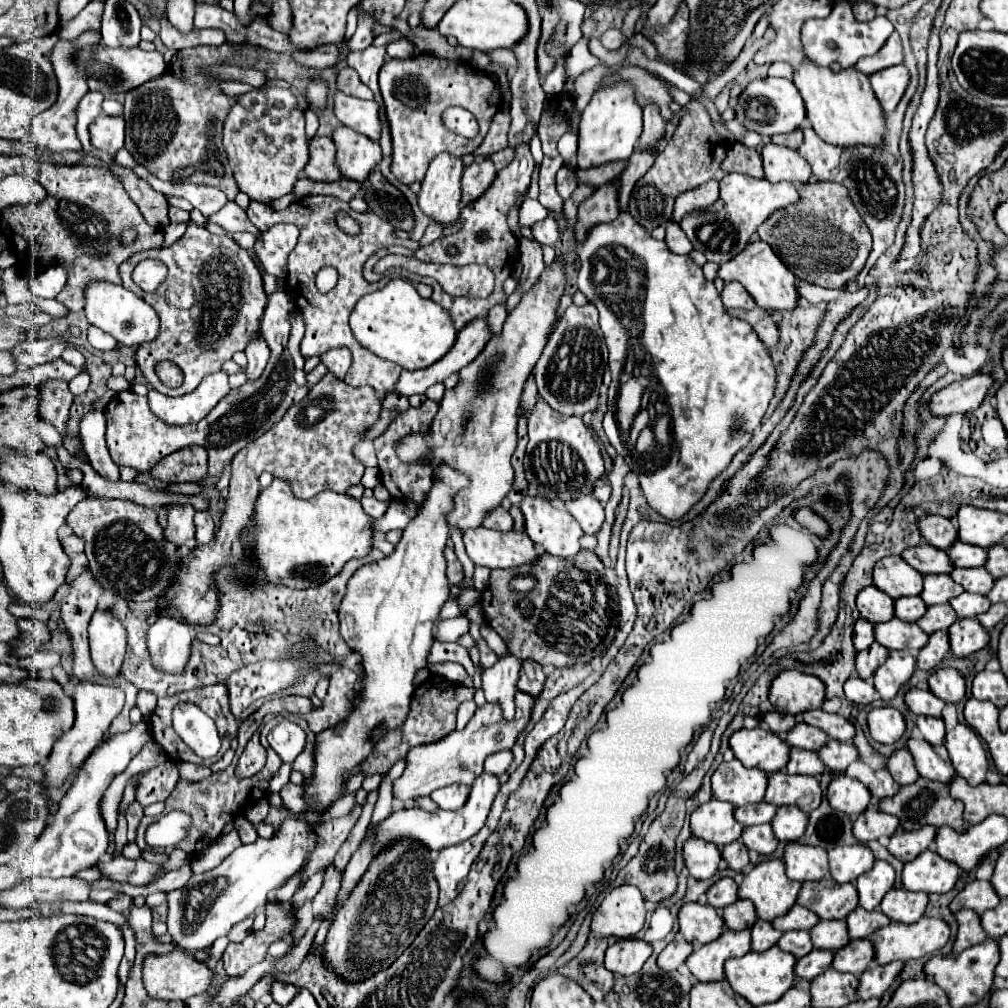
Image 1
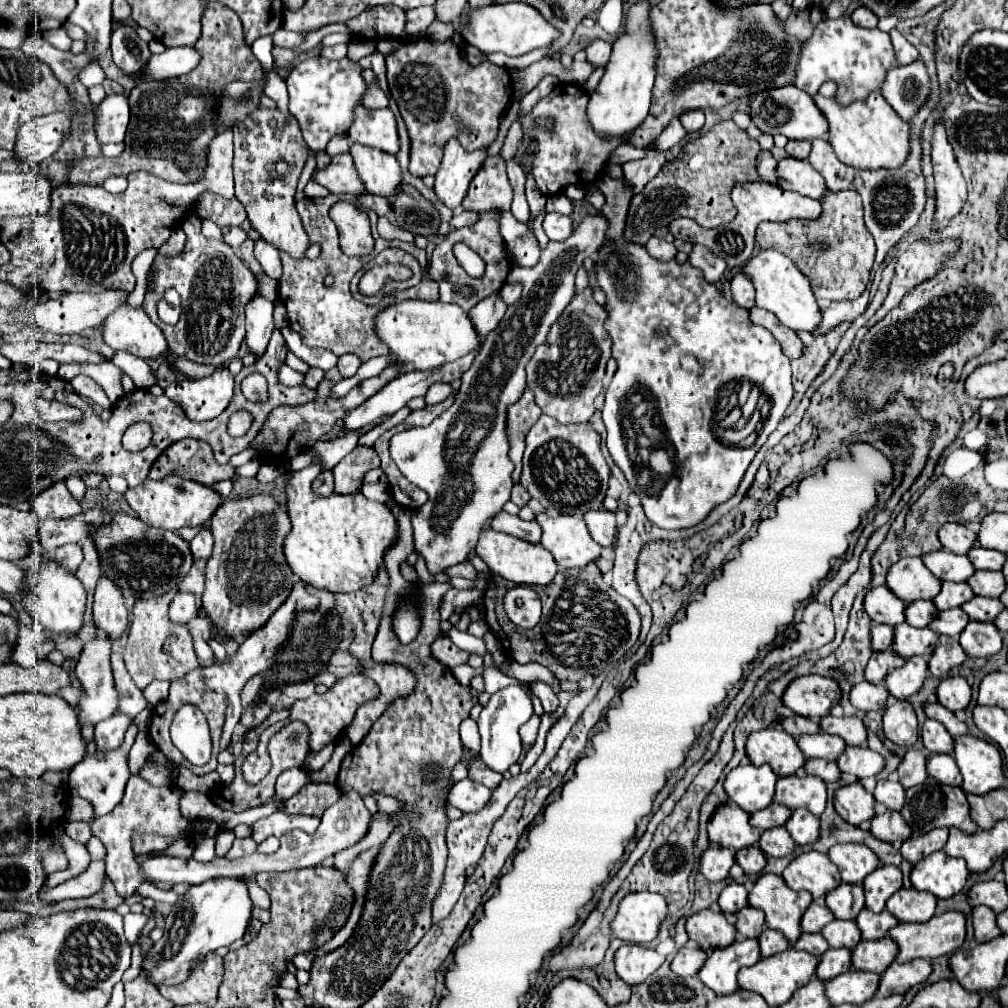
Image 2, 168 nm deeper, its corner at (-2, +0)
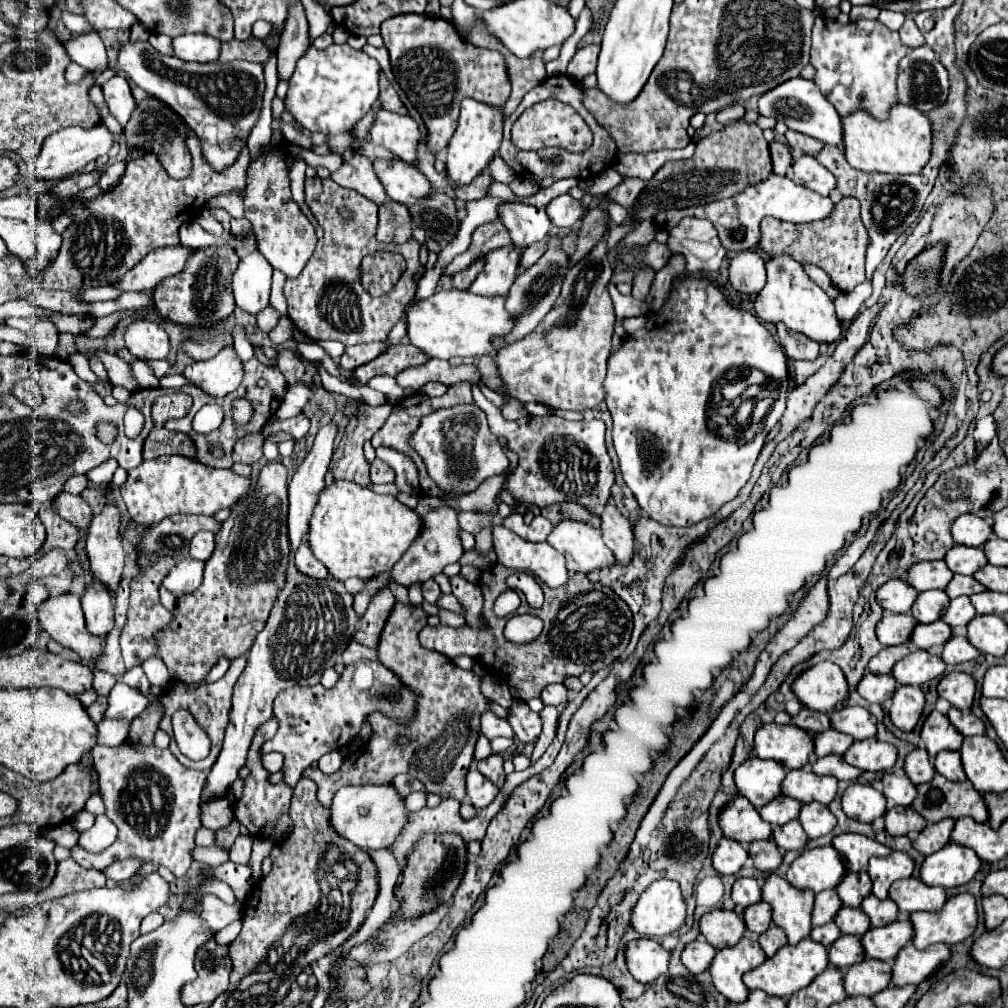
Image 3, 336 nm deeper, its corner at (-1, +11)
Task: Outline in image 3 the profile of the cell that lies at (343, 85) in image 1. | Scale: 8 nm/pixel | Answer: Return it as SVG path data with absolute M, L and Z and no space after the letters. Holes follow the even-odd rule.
M384 73L380 75L380 103L382 103L382 107L384 109L388 109L388 111L394 111L394 113L398 113L398 115L408 115L408 109L404 107L404 103L400 101L400 97L398 97L398 93L394 91L394 87L390 85L390 81L384 77Z

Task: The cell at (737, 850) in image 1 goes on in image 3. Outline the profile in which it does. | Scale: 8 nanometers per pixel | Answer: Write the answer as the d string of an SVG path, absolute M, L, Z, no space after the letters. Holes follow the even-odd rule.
M754 841L748 845L748 853L750 859L754 861L756 869L762 873L774 873L780 863L784 853L778 849L778 845L774 845L774 841Z

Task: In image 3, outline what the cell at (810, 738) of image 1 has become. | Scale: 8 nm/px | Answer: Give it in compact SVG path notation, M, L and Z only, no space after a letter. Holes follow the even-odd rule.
M828 729L824 733L814 735L814 745L816 745L816 755L826 757L826 755L844 755L846 749L854 743L854 739L846 733L840 733L836 729Z

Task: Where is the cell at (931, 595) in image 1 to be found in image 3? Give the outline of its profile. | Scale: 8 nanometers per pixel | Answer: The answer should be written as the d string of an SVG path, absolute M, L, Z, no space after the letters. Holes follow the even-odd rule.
M954 575L954 579L946 587L946 595L950 599L960 597L960 595L974 595L974 593L982 593L982 591L986 591L986 587L982 587L980 581L976 581L974 577L968 577L968 575Z

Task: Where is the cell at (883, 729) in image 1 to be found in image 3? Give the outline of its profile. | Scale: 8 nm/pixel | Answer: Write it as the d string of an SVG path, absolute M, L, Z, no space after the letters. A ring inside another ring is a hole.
M898 687L890 707L890 719L900 731L912 731L924 711L924 691L920 687Z

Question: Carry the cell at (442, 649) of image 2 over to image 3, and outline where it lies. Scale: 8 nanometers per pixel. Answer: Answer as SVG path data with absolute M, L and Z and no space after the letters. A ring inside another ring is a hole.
M500 563L480 573L478 587L484 595L482 619L486 629L470 629L468 625L462 625L462 629L452 629L448 625L426 625L420 631L420 643L426 649L444 653L450 659L458 655L476 659L486 669L486 673L504 681L510 687L510 693L512 689L518 689L518 701L540 697L540 691L546 685L564 683L566 677L578 677L584 671L596 673L614 663L628 647L632 635L632 611L608 587L590 583L584 573L574 573L570 581L558 589L544 585L544 605L540 609L530 609L544 621L544 631L536 641L528 645L516 645L508 641L502 633L506 619L498 619L492 613L492 605L496 597L508 589L504 581L510 573L512 571Z

